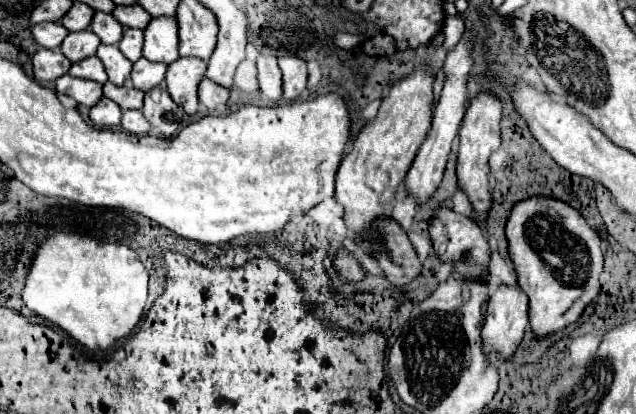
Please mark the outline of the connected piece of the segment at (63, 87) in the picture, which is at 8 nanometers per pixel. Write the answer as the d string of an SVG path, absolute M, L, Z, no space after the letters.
M64 74L56 80L56 92L72 96L78 104L84 104L88 108L94 106L102 98L100 84L94 84L90 80L82 80L82 78L72 78L70 74Z

